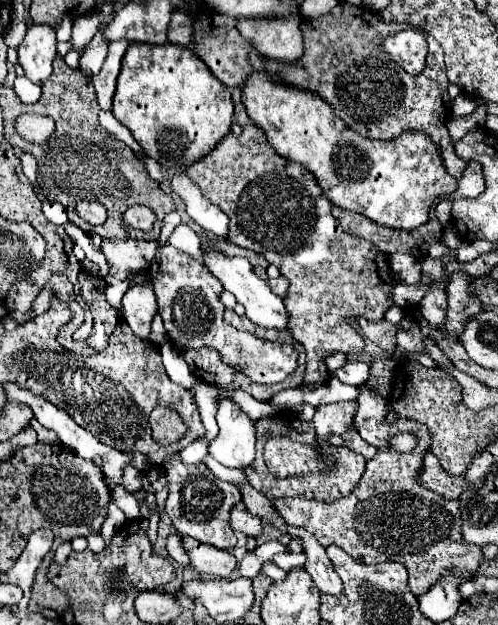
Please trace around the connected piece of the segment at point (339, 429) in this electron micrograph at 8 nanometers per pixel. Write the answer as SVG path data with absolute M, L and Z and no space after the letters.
M355 399L321 405L321 407L317 407L317 413L315 413L315 429L317 429L319 439L325 439L329 433L335 433L335 435L343 437L345 447L349 447L351 451L363 453L363 457L369 459L377 453L377 447L367 443L365 439L361 439L361 435L357 433L355 425L353 425L355 413L357 413Z

